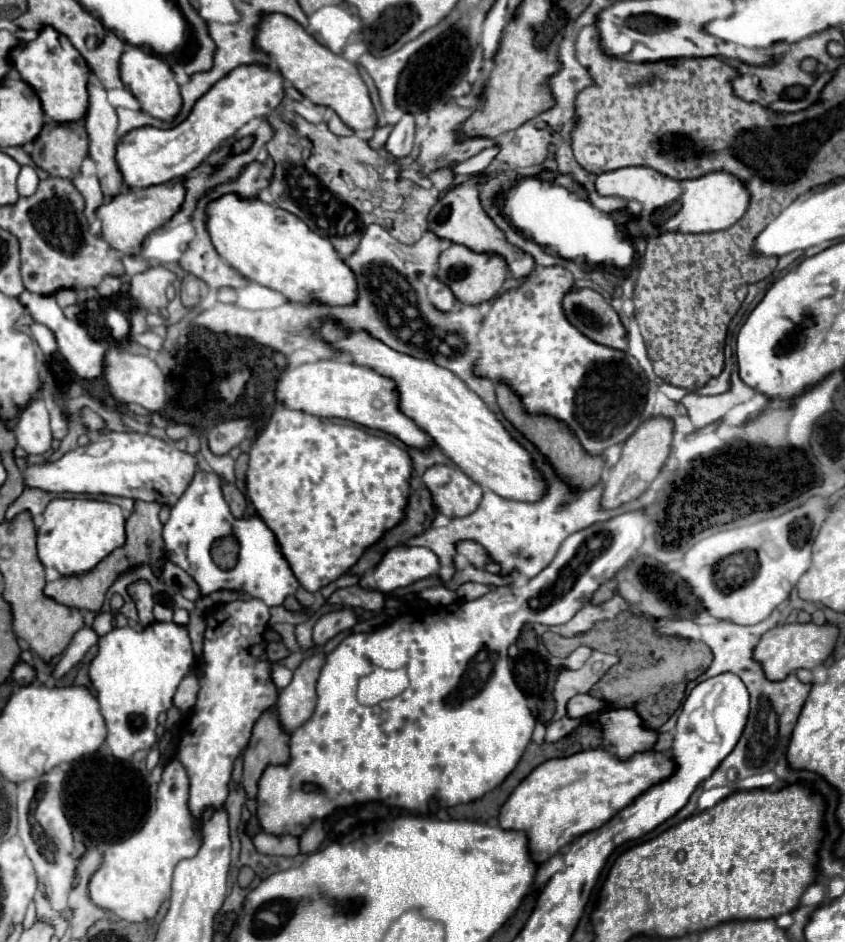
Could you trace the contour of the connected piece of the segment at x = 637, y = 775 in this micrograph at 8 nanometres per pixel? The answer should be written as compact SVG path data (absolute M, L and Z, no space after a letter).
M587 749L569 757L549 759L535 767L509 795L501 807L499 825L527 833L533 861L545 863L581 833L599 829L639 795L669 779L673 773L673 757L655 749L635 753L627 761L621 761L607 749Z

